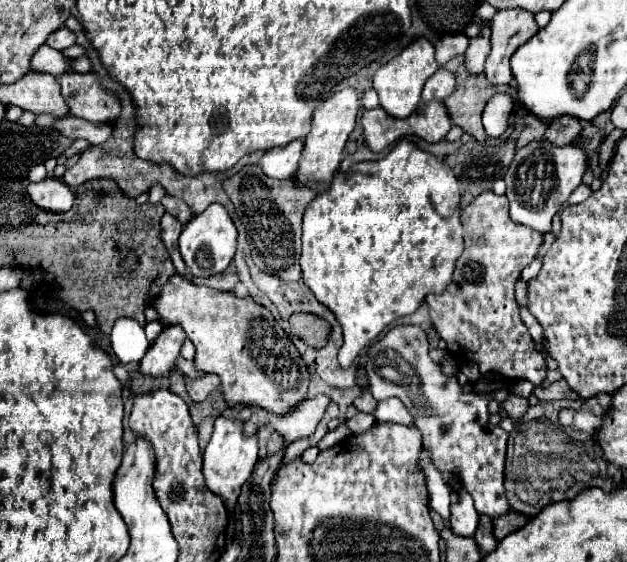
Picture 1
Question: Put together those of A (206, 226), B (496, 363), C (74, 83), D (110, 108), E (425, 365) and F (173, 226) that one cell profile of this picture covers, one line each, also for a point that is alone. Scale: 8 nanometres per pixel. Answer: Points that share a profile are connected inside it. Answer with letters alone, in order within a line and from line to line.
A
B
C D
E
F

